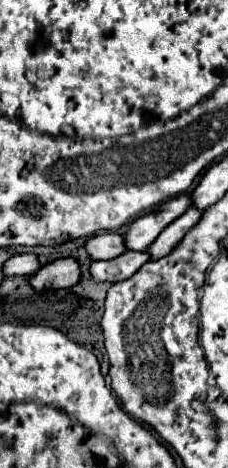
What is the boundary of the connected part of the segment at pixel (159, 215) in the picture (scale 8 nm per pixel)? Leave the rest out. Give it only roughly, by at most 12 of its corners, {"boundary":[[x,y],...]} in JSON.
{"boundary":[[189,194],[167,200],[133,220],[127,250],[147,246],[189,206]]}

